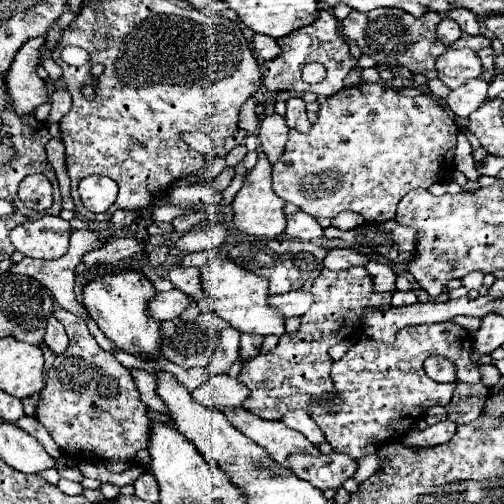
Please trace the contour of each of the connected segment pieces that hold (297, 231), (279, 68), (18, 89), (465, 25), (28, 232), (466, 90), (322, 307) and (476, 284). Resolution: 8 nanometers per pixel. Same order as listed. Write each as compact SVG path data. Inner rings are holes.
M296 212L286 216L288 224L286 224L286 236L290 238L298 238L298 240L314 240L324 236L322 234L322 226L306 212Z
M320 10L320 18L316 22L312 22L310 26L298 28L288 36L282 36L278 40L282 54L270 62L264 64L264 86L270 92L282 92L282 90L294 90L294 92L314 92L314 94L324 94L330 96L338 90L344 88L342 80L346 78L346 74L356 66L356 58L350 56L348 52L348 44L346 40L340 36L338 32L338 20L328 14L326 10ZM308 62L320 62L326 66L326 78L320 84L306 84L302 82L302 68Z
M42 38L28 40L18 50L10 68L4 74L4 92L10 98L12 108L18 116L28 116L34 112L36 106L48 102L48 88L36 74L38 48L42 46L42 42Z
M458 8L458 10L452 10L452 12L448 12L446 14L448 18L452 18L452 20L456 20L458 24L460 24L460 28L462 28L462 32L466 32L466 34L480 34L480 24L478 24L478 16L474 14L474 12L470 12L470 10L464 10L464 8Z
M42 216L16 226L10 232L10 242L16 250L30 258L60 258L70 242L72 226L60 216Z
M468 80L464 86L450 92L446 102L456 116L466 118L468 114L472 114L476 108L480 108L484 104L486 92L488 92L488 82Z
M364 268L320 274L318 278L306 282L302 290L314 296L314 304L300 318L300 328L292 334L282 334L272 352L246 360L238 374L238 380L250 388L250 396L242 406L250 414L262 416L264 420L280 420L292 410L308 412L312 404L320 404L326 412L338 412L342 408L342 400L334 394L336 390L330 380L334 360L330 358L328 348L358 336L362 332L364 310L374 308L386 312L392 298L392 292L374 290L374 280Z
M470 272L468 276L462 278L462 284L464 284L468 290L478 290L478 288L482 286L482 278L484 278L482 272Z

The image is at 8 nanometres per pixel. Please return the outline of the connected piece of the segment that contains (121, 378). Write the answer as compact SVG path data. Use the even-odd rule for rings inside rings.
M62 308L54 316L66 328L70 346L62 356L56 356L54 366L48 370L36 418L60 450L74 460L136 462L136 454L148 446L148 416L130 370L98 346L84 320L78 320L78 316Z

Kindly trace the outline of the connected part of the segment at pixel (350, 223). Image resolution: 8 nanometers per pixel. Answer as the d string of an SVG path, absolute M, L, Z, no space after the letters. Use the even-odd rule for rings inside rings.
M340 212L338 216L332 218L332 226L338 230L344 230L344 232L356 228L360 222L364 222L364 218L360 214L354 214L354 212Z

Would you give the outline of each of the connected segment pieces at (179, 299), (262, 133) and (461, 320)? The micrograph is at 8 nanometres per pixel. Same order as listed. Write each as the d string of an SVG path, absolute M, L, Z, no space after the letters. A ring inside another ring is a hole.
M168 290L168 292L158 292L158 296L150 302L150 314L160 322L174 320L190 306L192 306L190 298L184 292Z
M270 114L260 122L260 128L258 128L260 150L268 156L268 160L272 164L280 158L280 154L286 146L286 136L288 136L288 126L282 116Z
M456 316L450 319L451 322L462 326L462 328L468 331L476 331L480 328L481 319L472 316Z

